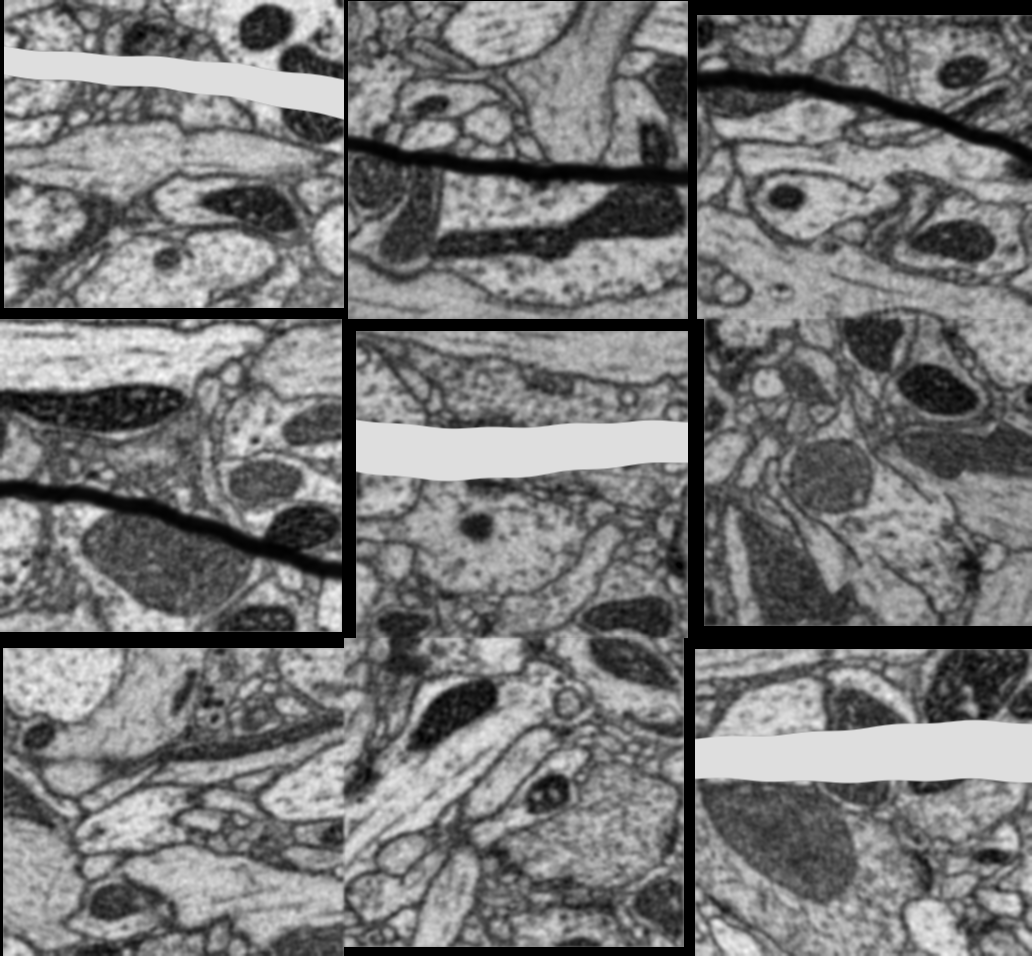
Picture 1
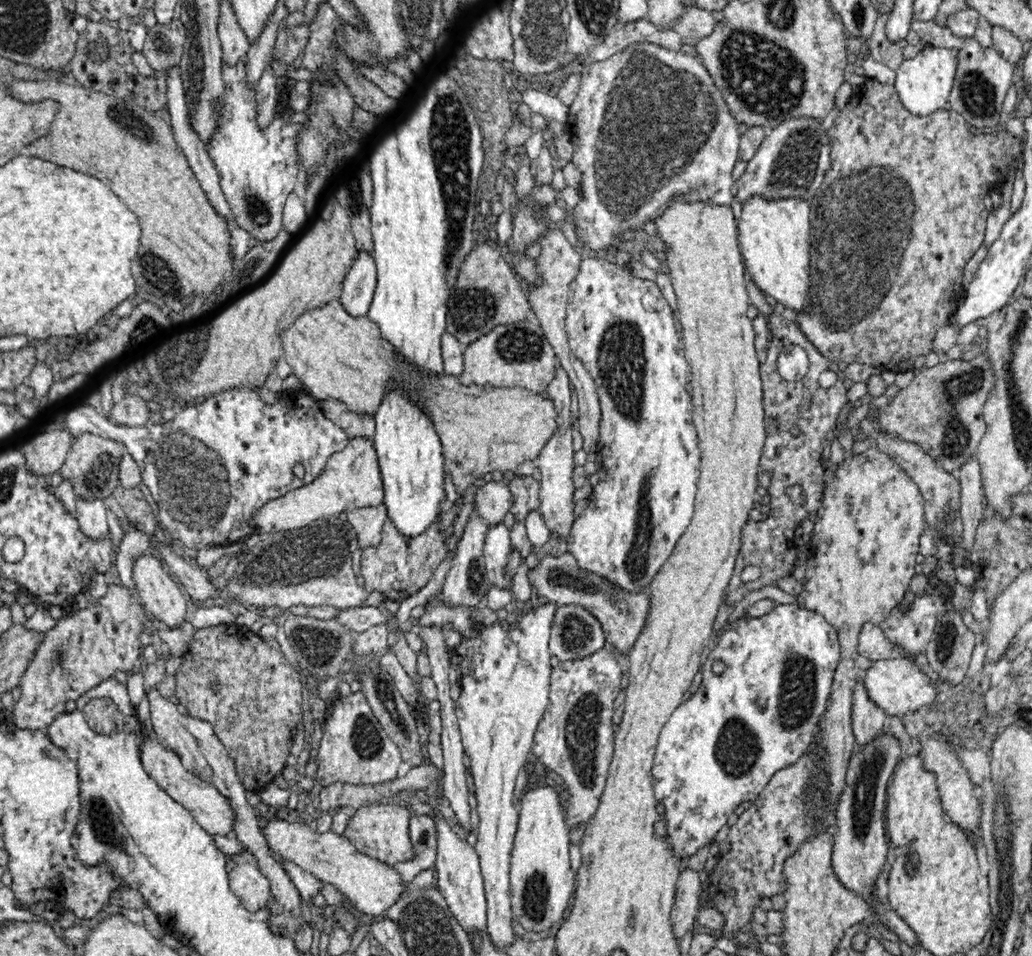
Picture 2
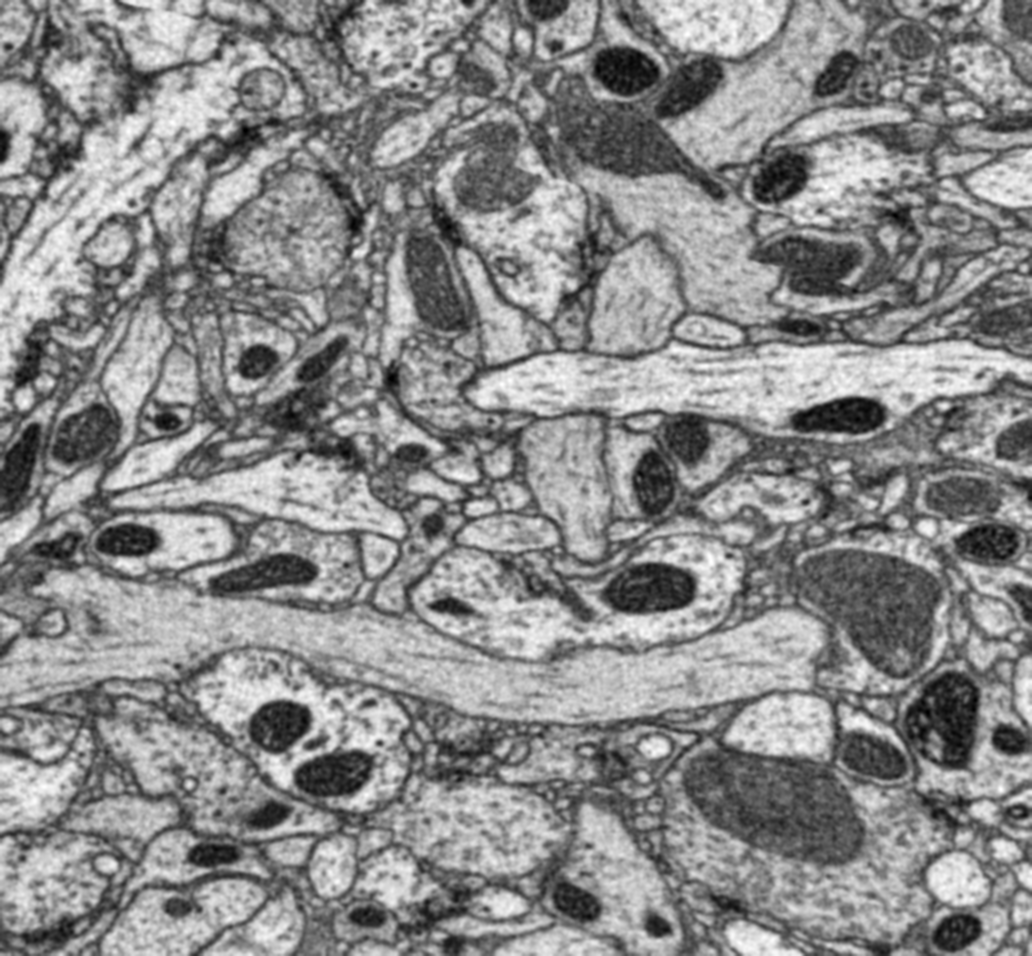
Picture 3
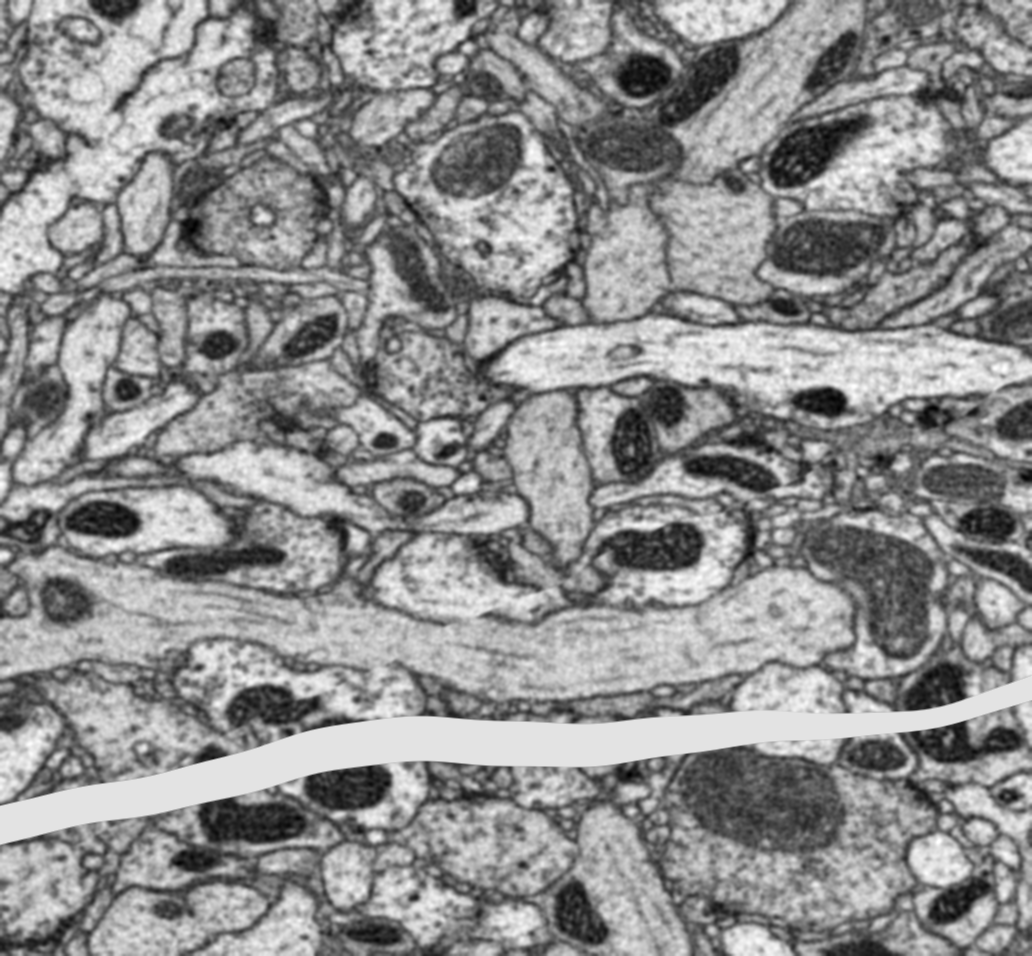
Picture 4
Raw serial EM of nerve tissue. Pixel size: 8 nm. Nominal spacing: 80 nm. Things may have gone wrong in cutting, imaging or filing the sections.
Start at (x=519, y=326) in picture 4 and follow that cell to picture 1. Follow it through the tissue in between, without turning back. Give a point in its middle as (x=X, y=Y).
(x=902, y=610)

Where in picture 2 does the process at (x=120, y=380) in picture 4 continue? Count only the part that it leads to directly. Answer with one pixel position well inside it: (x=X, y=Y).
(x=423, y=832)

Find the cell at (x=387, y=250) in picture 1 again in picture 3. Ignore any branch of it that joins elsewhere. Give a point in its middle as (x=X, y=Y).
(x=432, y=530)

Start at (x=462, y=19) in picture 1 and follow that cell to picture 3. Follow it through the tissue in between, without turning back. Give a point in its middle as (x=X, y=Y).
(x=840, y=392)

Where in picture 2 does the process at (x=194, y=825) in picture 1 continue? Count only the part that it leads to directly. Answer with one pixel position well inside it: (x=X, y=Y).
(x=267, y=102)

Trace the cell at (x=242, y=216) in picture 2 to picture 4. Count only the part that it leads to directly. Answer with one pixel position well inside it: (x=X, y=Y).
(x=855, y=159)

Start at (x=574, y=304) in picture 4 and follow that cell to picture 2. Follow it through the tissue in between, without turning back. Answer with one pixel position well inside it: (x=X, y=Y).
(x=354, y=425)

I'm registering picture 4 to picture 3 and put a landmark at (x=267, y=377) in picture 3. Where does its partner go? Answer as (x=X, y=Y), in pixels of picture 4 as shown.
(x=234, y=359)

